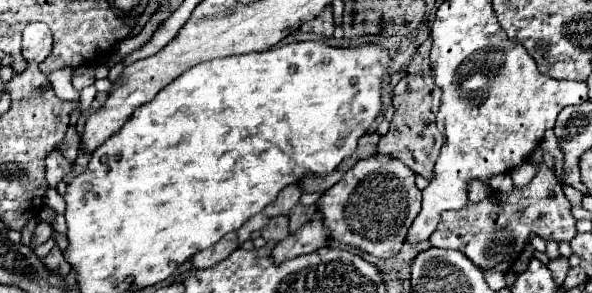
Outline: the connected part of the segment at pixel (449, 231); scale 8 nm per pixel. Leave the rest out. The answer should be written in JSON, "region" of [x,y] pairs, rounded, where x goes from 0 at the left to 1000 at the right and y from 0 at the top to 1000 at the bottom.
{"region":[[[912,570],[909,597],[885,645],[868,645],[861,666],[831,659],[818,686],[791,693],[791,706],[777,720],[750,720],[733,802],[726,802],[726,829],[733,843],[780,857],[811,918],[841,918],[855,932],[872,891],[868,870],[892,829],[895,795],[939,823],[963,823],[973,802],[963,686],[946,645],[936,590],[922,570]]]}

